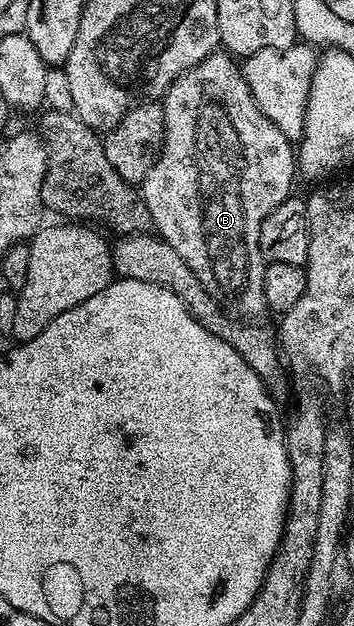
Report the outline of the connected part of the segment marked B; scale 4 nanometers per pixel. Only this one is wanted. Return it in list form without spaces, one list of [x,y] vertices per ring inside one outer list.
[[[228,53],[208,55],[198,65],[191,67],[185,75],[179,75],[170,85],[168,92],[162,96],[162,106],[164,109],[164,138],[159,144],[156,160],[152,162],[152,167],[146,173],[142,184],[142,198],[150,209],[155,234],[165,239],[170,245],[170,249],[174,249],[174,253],[178,253],[178,257],[182,257],[182,261],[186,261],[186,265],[190,265],[194,277],[198,277],[200,284],[215,299],[220,300],[221,304],[228,306],[229,303],[237,311],[233,311],[237,316],[260,317],[256,315],[265,314],[268,305],[264,296],[266,260],[264,254],[260,252],[260,230],[262,229],[262,221],[266,221],[266,217],[270,213],[274,213],[274,209],[278,209],[278,205],[282,205],[293,194],[292,175],[294,177],[297,174],[297,160],[294,158],[293,144],[282,133],[282,129],[278,129],[278,125],[274,125],[274,121],[267,119],[262,113],[262,109],[258,109],[258,105],[244,80],[243,70],[238,66],[237,60]]]

